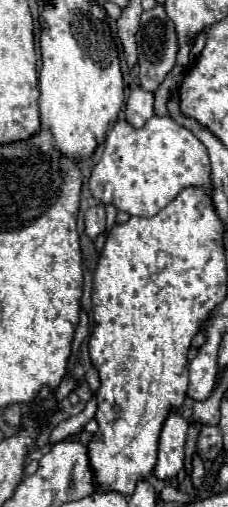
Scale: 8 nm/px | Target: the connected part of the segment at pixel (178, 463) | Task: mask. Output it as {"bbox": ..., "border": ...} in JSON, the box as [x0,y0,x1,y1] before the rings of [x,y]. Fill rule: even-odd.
{"bbox":[153,411,189,479],"border":[[[171,411],[167,415],[159,435],[159,453],[157,453],[157,465],[153,471],[159,479],[171,479],[183,469],[187,429],[189,429],[189,423],[177,411]]]}

